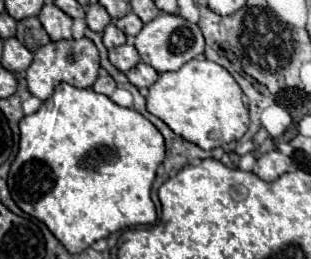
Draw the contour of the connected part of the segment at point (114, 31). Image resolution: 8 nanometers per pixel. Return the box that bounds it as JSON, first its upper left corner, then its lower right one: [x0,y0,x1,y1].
[103,22,127,48]

